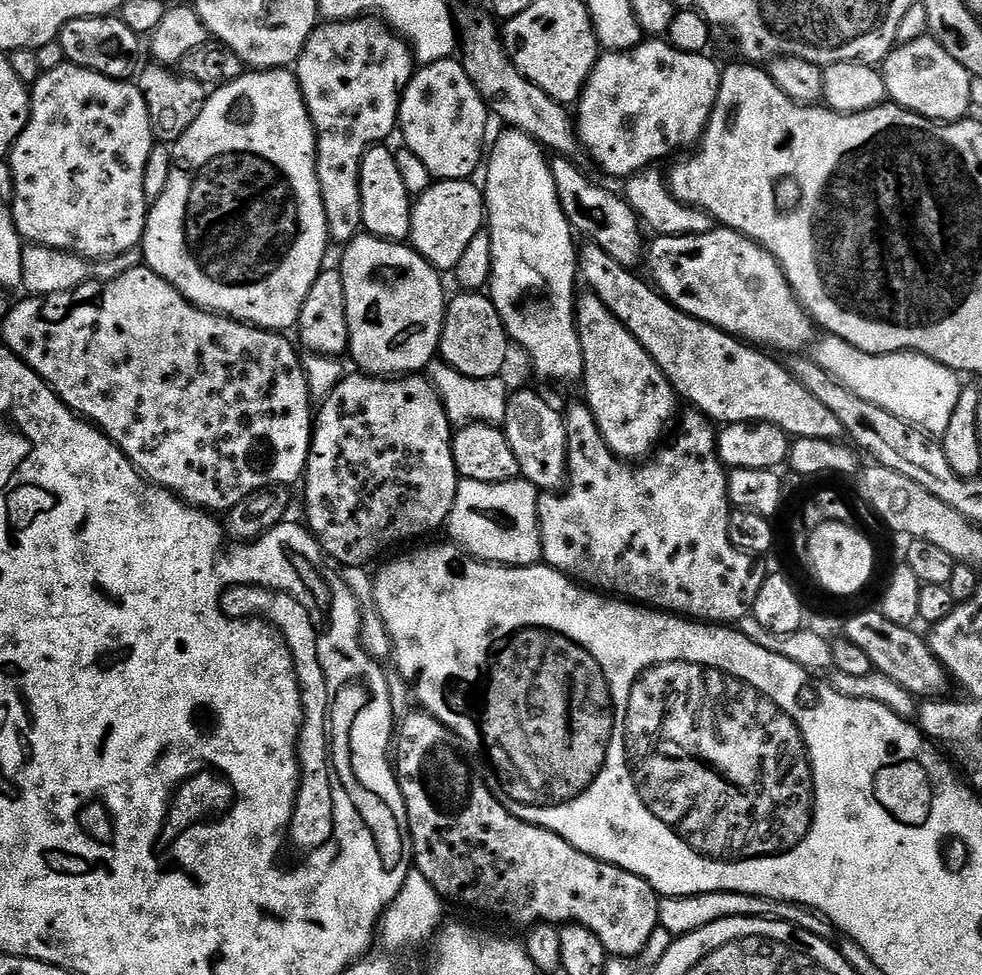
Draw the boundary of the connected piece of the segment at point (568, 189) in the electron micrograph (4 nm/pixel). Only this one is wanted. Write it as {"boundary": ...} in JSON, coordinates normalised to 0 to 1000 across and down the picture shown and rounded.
{"boundary":[[[566,162],[561,165],[564,187],[568,195],[568,203],[576,224],[588,239],[591,238],[602,249],[609,251],[621,265],[625,265],[635,275],[647,276],[648,270],[653,270],[654,259],[658,254],[658,246],[652,243],[654,227],[648,221],[634,200],[622,197],[603,185],[598,185],[578,162]]]}

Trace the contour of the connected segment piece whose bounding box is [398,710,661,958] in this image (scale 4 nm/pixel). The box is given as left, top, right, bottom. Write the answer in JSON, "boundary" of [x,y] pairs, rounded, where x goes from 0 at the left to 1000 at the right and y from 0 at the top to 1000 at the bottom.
{"boundary":[[[431,728],[423,729],[418,731],[411,738],[411,760],[407,763],[407,784],[405,779],[405,799],[407,801],[407,809],[411,815],[411,822],[413,823],[413,831],[415,832],[415,852],[418,854],[418,866],[422,871],[423,893],[429,894],[440,906],[445,917],[453,924],[459,925],[461,923],[462,926],[474,927],[475,930],[482,931],[485,935],[494,935],[497,939],[506,939],[509,944],[518,944],[519,947],[526,948],[533,954],[538,954],[543,949],[552,947],[565,950],[592,948],[600,952],[605,958],[609,958],[613,970],[624,982],[645,983],[644,981],[650,979],[663,966],[664,959],[670,956],[672,947],[670,933],[673,925],[673,920],[670,916],[654,899],[642,896],[627,886],[619,886],[616,882],[607,882],[604,878],[599,878],[593,872],[589,872],[580,864],[573,862],[568,855],[564,855],[555,849],[538,845],[535,841],[530,841],[525,837],[520,837],[515,831],[515,827],[511,827],[511,823],[498,810],[492,799],[485,798],[485,800],[481,800],[476,786],[473,785],[471,777],[460,773],[459,769],[456,768],[455,761],[456,759],[458,760],[458,752],[455,745],[449,738],[444,738],[436,730]]]}

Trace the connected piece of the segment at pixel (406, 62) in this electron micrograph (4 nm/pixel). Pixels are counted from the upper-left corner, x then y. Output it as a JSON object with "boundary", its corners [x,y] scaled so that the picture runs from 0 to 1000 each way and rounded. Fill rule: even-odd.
{"boundary":[[[364,18],[362,21],[349,21],[347,23],[330,23],[322,28],[316,35],[312,47],[308,51],[299,73],[305,84],[305,91],[310,97],[310,104],[314,115],[318,119],[318,127],[322,131],[322,177],[324,178],[324,191],[328,195],[328,207],[332,215],[332,228],[334,229],[334,240],[339,251],[349,252],[355,250],[360,243],[369,238],[369,199],[367,198],[367,171],[371,165],[371,159],[376,152],[386,149],[398,135],[402,136],[407,122],[407,101],[415,90],[426,66],[415,48],[415,42],[406,33],[395,28],[394,24],[387,18]]]}

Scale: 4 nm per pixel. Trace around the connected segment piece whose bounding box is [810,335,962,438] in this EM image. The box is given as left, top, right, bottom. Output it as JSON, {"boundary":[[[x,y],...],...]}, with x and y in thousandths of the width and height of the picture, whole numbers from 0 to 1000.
{"boundary":[[[840,344],[838,348],[832,348],[826,354],[825,368],[841,379],[848,390],[874,404],[874,408],[932,435],[940,443],[960,448],[963,437],[967,437],[967,429],[971,429],[971,416],[976,416],[980,401],[979,387],[975,383],[936,361],[907,361],[891,365],[866,355],[866,351],[852,345]]]}

